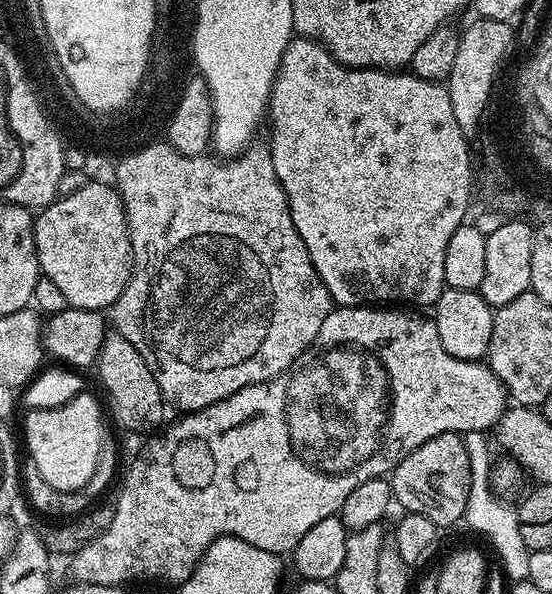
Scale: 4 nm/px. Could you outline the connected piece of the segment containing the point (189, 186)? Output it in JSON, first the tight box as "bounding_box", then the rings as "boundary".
{"bounding_box":[112,144,332,414],"boundary":[[[251,144],[229,159],[205,155],[200,159],[183,160],[173,157],[170,149],[152,148],[130,157],[121,167],[121,189],[125,194],[122,206],[130,228],[134,264],[130,270],[130,282],[126,284],[120,299],[112,307],[112,325],[120,336],[128,339],[128,343],[136,347],[136,351],[140,351],[140,355],[144,355],[148,367],[156,375],[163,402],[167,406],[175,405],[176,408],[182,409],[178,411],[183,414],[196,413],[200,409],[215,405],[218,401],[226,401],[244,387],[261,381],[271,381],[287,372],[294,360],[314,342],[332,308],[328,287],[324,287],[320,275],[316,275],[316,267],[312,267],[312,259],[308,259],[308,247],[304,247],[304,239],[300,239],[292,223],[284,187],[280,187],[280,179],[276,179],[276,167],[272,167],[269,144],[258,144]]]}

